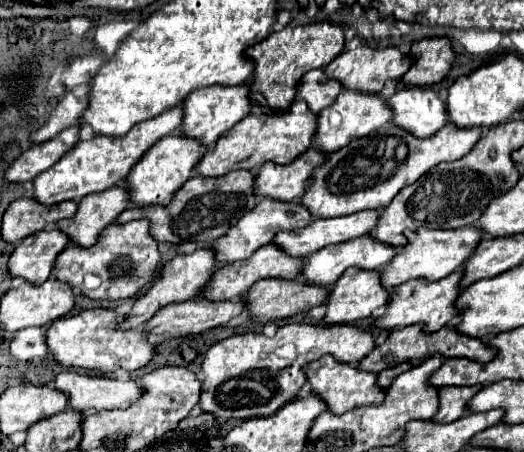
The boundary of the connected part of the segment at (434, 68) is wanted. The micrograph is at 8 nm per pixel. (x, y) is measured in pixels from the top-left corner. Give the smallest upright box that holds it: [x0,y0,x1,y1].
[400,37,454,87]

